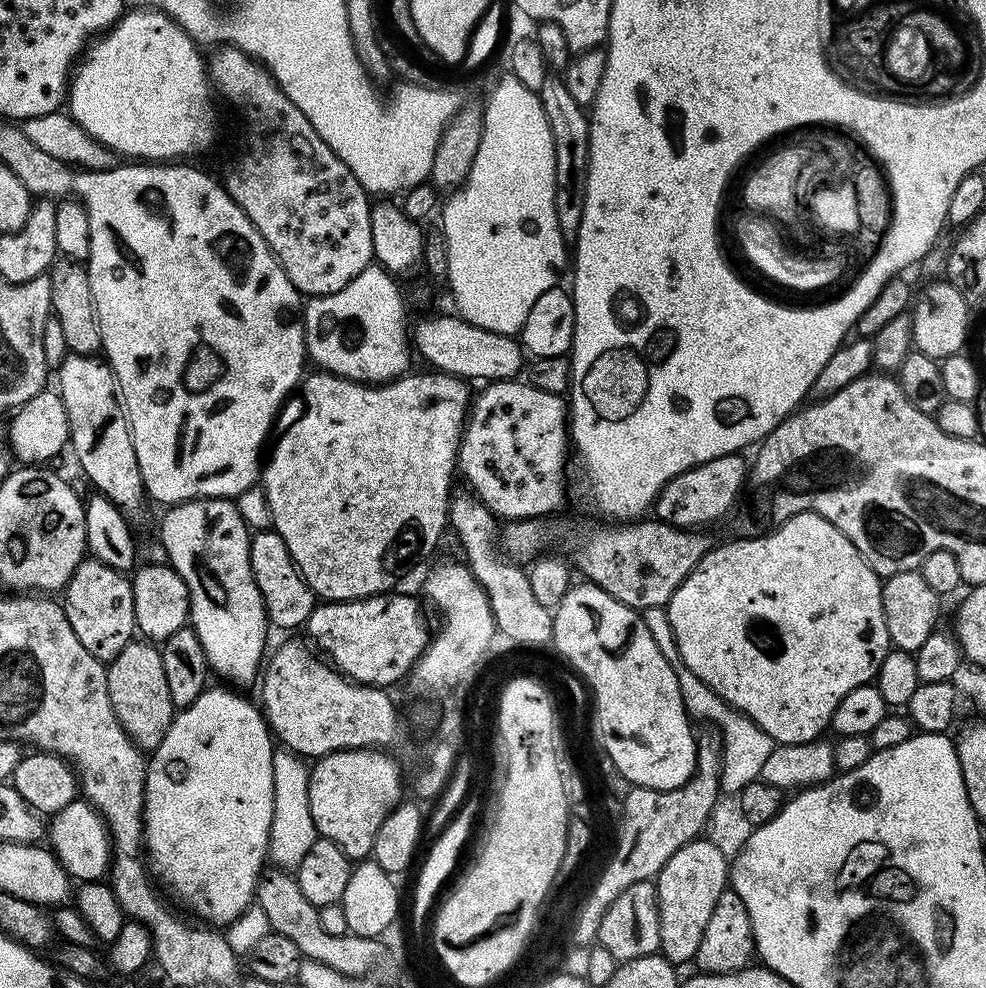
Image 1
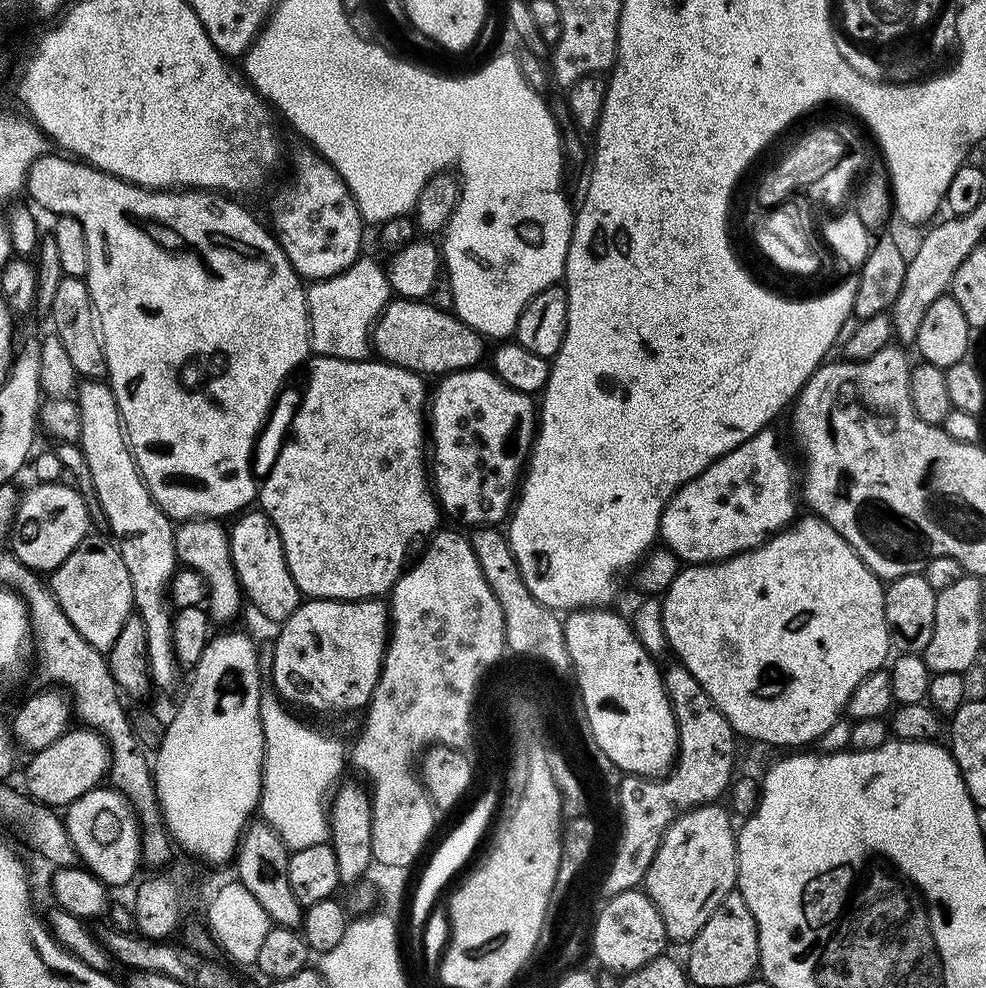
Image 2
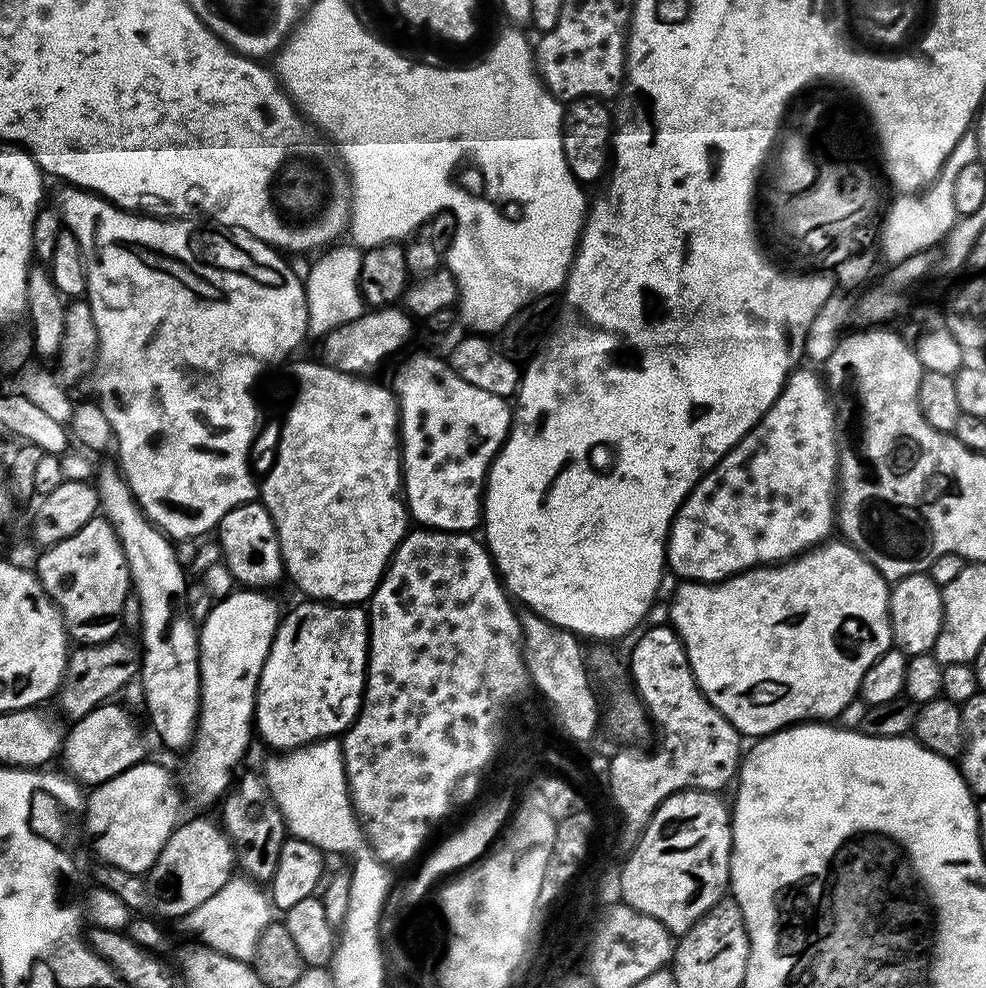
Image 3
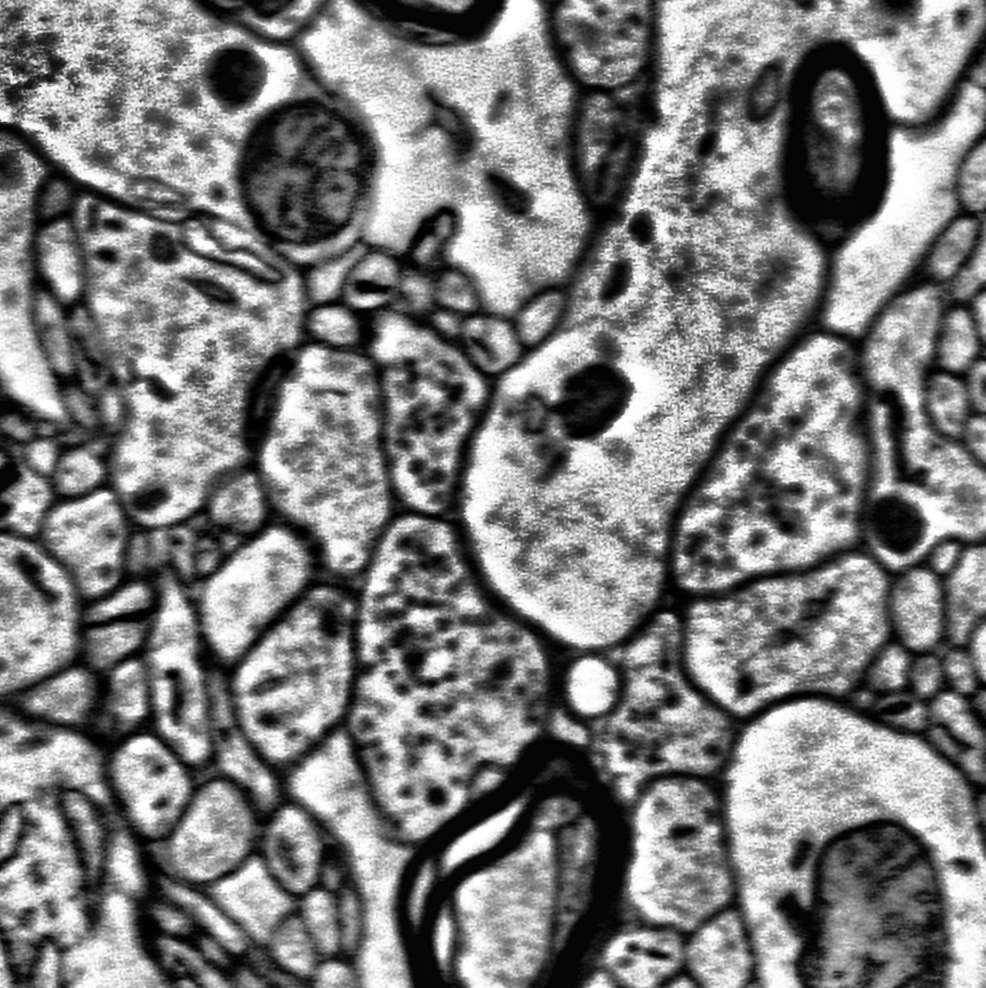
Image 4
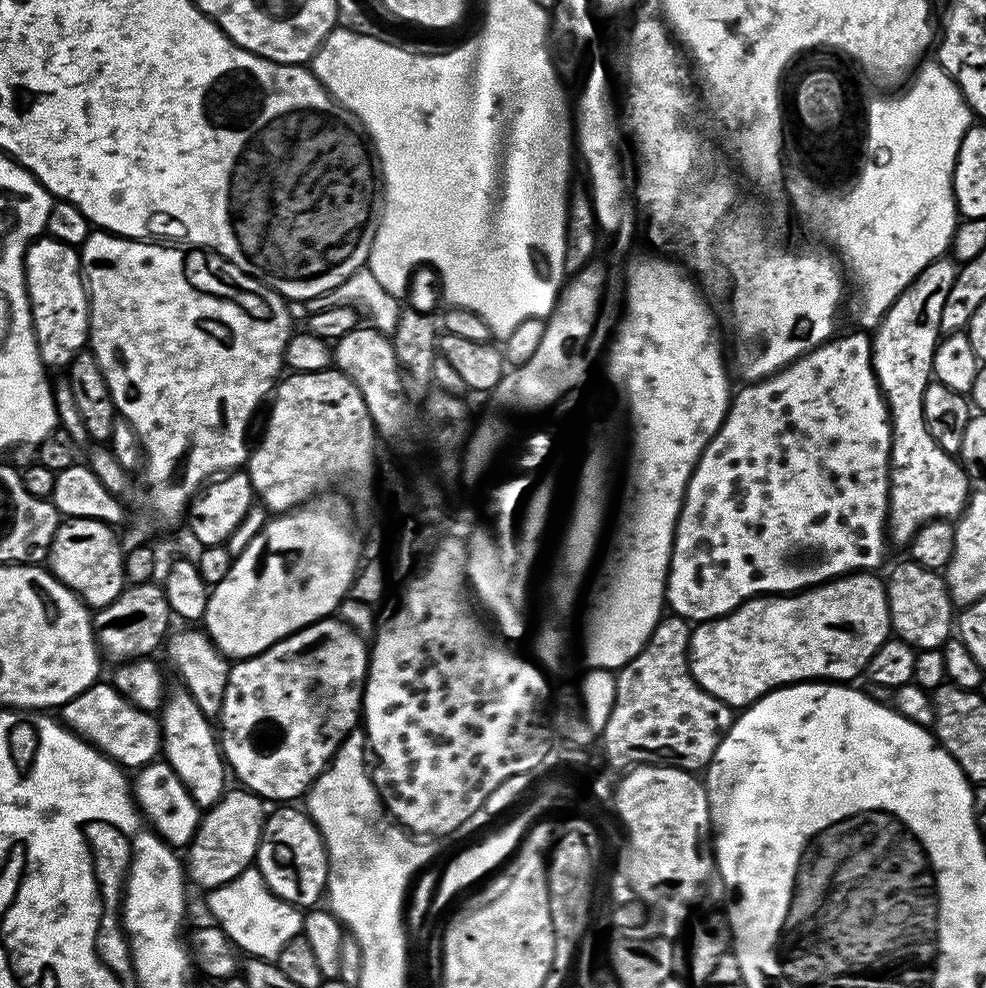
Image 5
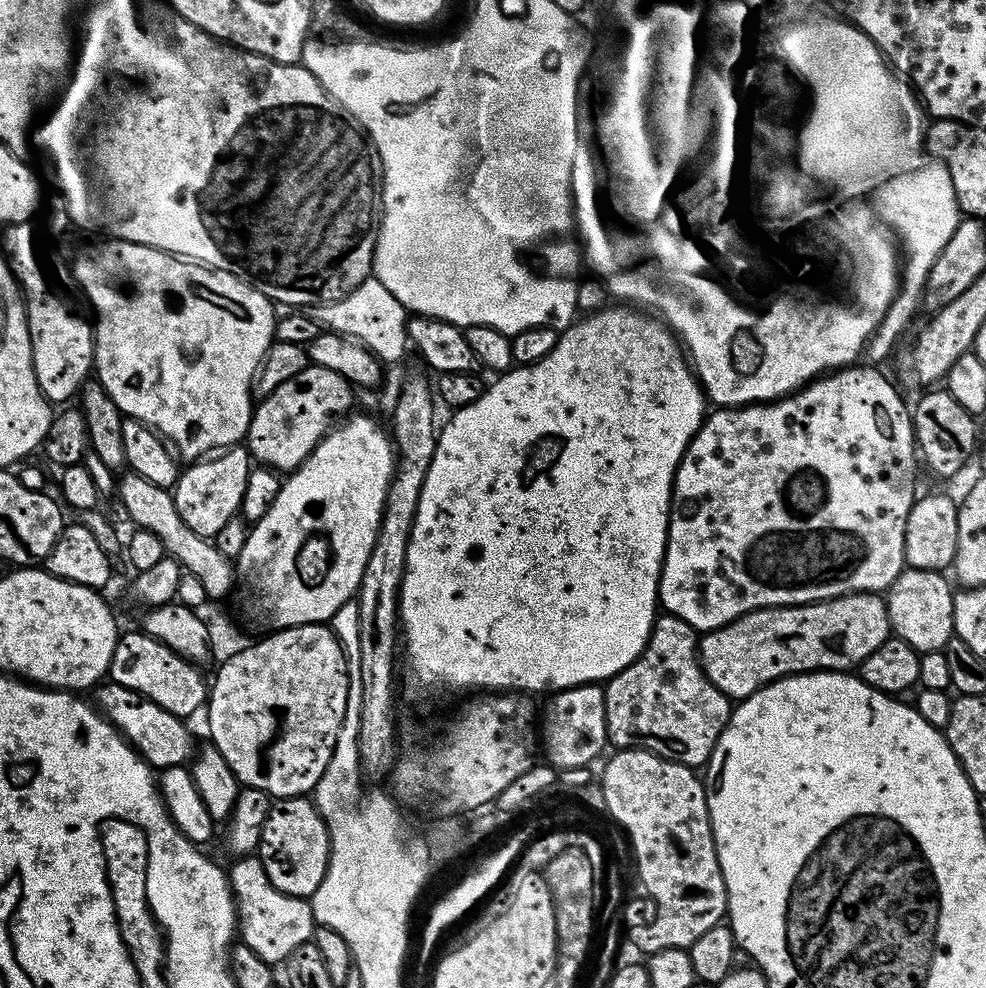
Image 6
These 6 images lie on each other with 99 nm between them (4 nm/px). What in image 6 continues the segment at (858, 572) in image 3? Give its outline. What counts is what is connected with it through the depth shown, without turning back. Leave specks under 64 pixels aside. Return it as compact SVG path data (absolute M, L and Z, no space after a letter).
M852 592L849 596L839 596L833 600L817 600L815 604L790 604L782 608L759 608L753 612L747 612L747 614L740 616L726 626L716 628L712 632L703 633L698 640L698 655L700 667L704 669L704 674L707 676L708 681L723 696L739 702L745 700L750 694L757 692L759 688L765 688L767 684L773 684L776 680L781 680L783 676L795 676L801 672L819 672L821 670L825 672L839 672L841 670L855 669L866 657L874 654L874 650L878 650L878 646L882 646L882 642L886 642L889 638L890 625L888 623L888 605L885 597L871 592Z

